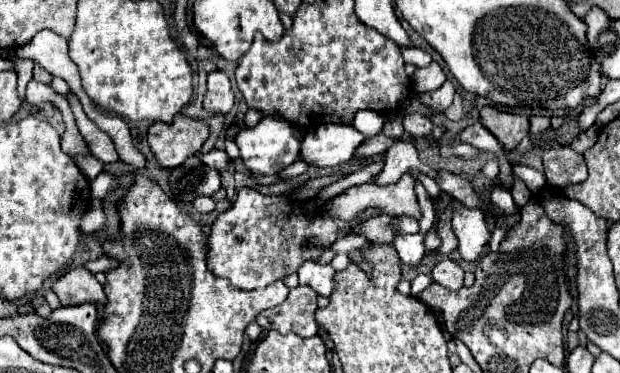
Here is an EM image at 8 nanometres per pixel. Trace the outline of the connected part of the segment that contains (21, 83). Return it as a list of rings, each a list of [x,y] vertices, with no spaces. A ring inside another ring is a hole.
[[[18,58],[18,96],[24,98],[24,92],[26,92],[26,84],[32,80],[32,68],[34,68],[34,62],[32,60],[20,60]]]

